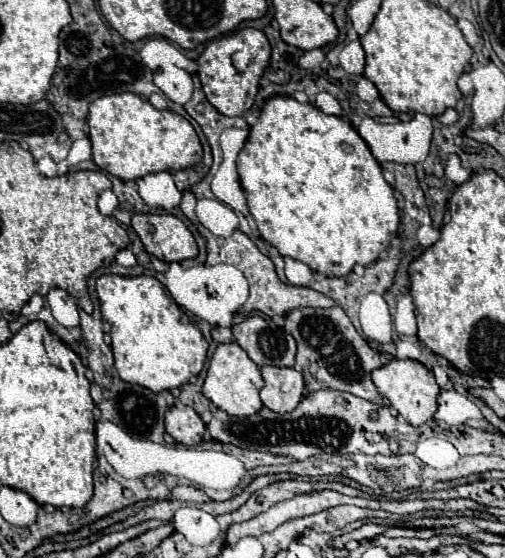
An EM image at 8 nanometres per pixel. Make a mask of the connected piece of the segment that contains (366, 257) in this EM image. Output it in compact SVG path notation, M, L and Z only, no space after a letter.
M290 96L270 98L236 160L240 184L246 194L250 216L260 236L282 256L304 262L324 276L346 276L356 264L368 266L390 246L398 234L400 210L394 188L384 180L382 166L372 156L368 144L340 116L324 114L314 104L300 104Z

